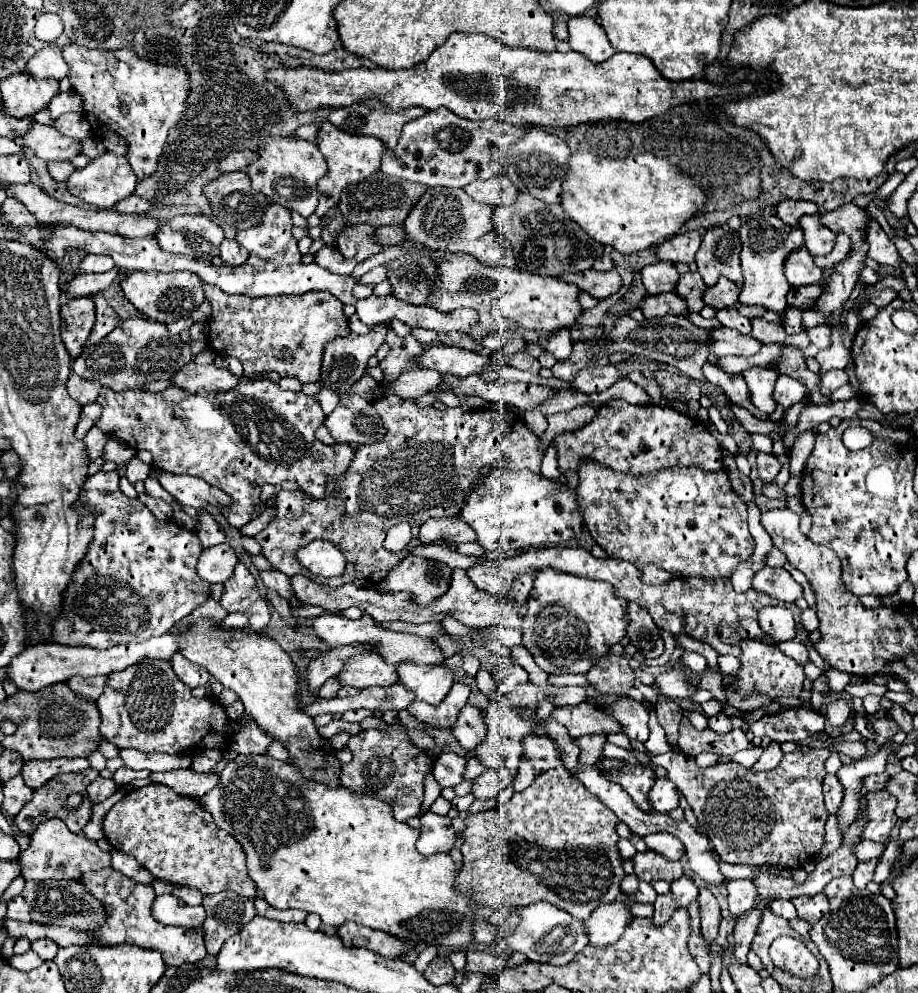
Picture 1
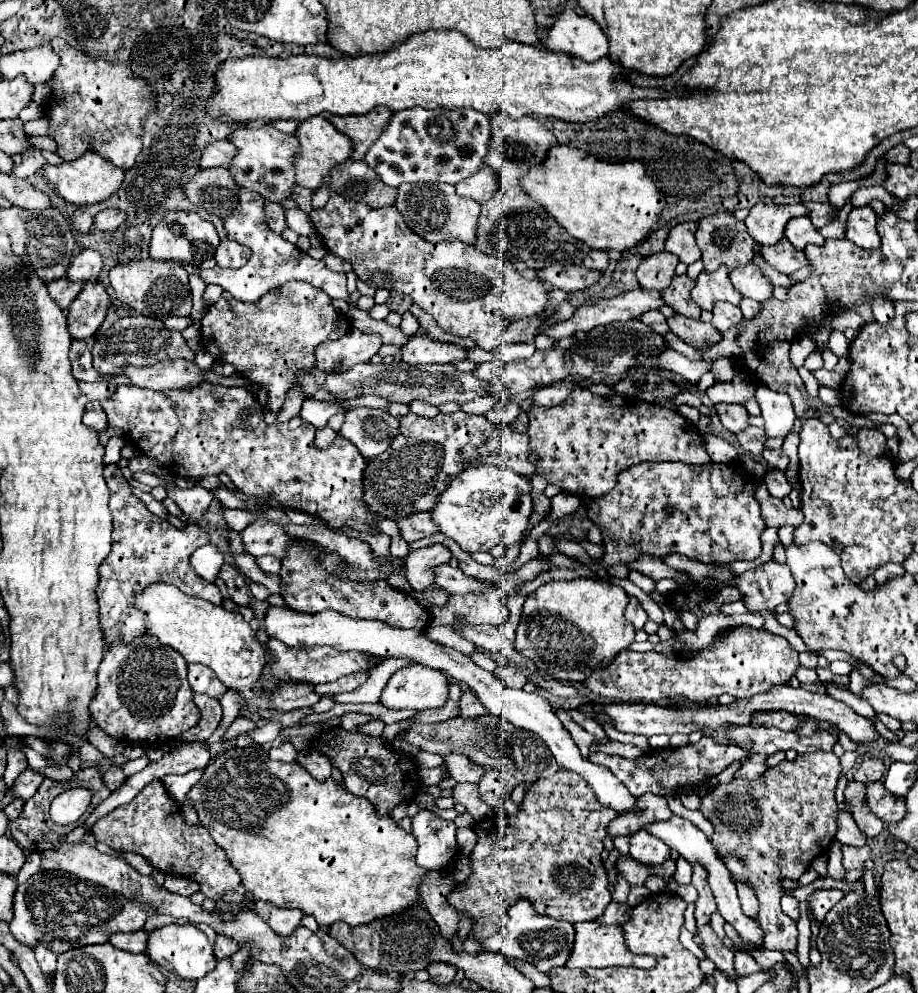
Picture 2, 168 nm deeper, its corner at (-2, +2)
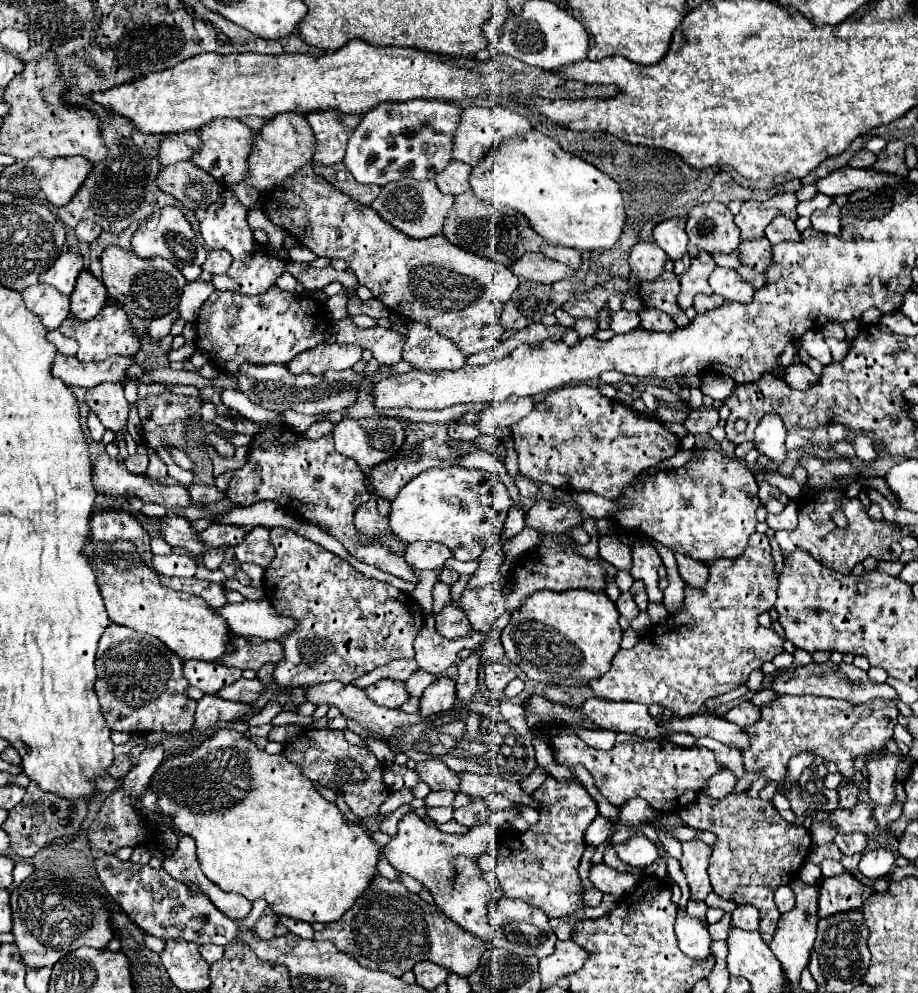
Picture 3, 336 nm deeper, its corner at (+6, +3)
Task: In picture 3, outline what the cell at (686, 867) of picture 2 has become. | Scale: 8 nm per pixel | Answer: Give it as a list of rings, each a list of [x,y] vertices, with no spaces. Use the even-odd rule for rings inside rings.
[[[663,832],[659,834],[659,840],[661,840],[661,844],[665,846],[665,850],[669,852],[669,856],[673,856],[675,860],[681,858],[681,842],[669,838],[669,834],[663,834]]]

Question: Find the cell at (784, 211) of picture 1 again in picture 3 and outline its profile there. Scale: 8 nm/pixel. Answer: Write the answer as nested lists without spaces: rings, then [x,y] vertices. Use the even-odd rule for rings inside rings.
[[[745,202],[735,216],[735,224],[741,230],[743,240],[755,240],[765,236],[765,226],[775,218],[773,210],[763,208],[759,202]]]

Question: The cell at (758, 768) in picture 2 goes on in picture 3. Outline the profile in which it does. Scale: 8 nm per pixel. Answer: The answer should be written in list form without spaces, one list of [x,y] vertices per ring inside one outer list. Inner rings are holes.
[[[721,770],[721,772],[717,772],[717,776],[711,776],[711,780],[707,784],[707,794],[715,800],[721,800],[735,788],[737,782],[739,782],[739,778],[733,772]]]

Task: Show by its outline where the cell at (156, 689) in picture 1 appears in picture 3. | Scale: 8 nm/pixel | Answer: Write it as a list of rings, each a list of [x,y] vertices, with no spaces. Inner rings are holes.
[[[111,624],[99,640],[95,664],[95,692],[101,704],[101,714],[111,732],[133,734],[165,730],[185,734],[193,728],[197,702],[185,694],[189,684],[183,678],[183,662],[177,654],[169,652],[161,640]]]

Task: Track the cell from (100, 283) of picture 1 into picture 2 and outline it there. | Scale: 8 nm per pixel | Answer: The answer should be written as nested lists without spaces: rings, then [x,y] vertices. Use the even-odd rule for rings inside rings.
[[[65,277],[47,283],[49,297],[63,309],[63,313],[67,313],[69,303],[79,295],[81,289],[83,289],[83,283],[71,283],[71,281],[65,281]]]

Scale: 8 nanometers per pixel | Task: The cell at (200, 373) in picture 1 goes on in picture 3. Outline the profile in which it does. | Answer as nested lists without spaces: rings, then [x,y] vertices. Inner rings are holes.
[[[57,352],[55,364],[53,364],[53,376],[61,378],[67,386],[81,386],[91,388],[103,382],[113,384],[125,384],[127,380],[127,368],[135,366],[135,358],[125,356],[111,356],[103,362],[79,362],[77,358],[67,358]]]

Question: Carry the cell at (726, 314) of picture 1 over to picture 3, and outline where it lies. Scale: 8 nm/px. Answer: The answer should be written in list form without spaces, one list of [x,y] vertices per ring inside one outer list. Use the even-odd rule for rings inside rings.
[[[695,296],[695,310],[699,314],[703,312],[709,312],[709,310],[715,310],[717,306],[721,306],[725,300],[721,296]]]

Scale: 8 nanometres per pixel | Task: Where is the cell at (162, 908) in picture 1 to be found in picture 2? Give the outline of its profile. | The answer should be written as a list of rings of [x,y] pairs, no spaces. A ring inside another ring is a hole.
[[[39,871],[31,875],[17,887],[13,909],[15,917],[9,927],[15,939],[31,949],[37,943],[43,943],[57,955],[83,945],[109,943],[113,933],[139,931],[151,915],[149,909],[133,905],[133,901],[121,897],[121,893],[113,893],[65,871]]]

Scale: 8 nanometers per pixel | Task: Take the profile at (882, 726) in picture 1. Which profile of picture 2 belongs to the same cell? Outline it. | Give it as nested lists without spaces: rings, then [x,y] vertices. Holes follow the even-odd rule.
[[[865,755],[859,769],[855,771],[853,779],[859,781],[859,783],[871,783],[871,781],[881,781],[885,773],[887,773],[887,767],[885,767],[885,763],[881,759]]]

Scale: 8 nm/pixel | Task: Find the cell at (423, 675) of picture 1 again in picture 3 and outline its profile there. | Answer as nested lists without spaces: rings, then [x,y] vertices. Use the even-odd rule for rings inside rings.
[[[383,678],[383,680],[375,682],[373,686],[365,688],[365,694],[373,702],[387,706],[387,708],[401,708],[401,704],[405,704],[411,698],[405,682],[389,680],[389,678]]]

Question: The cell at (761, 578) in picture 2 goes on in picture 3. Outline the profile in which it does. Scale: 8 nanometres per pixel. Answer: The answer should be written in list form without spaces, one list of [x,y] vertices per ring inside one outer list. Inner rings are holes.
[[[755,532],[749,536],[749,544],[739,558],[721,558],[709,562],[709,580],[705,588],[697,590],[685,586],[685,602],[679,614],[669,616],[667,620],[655,625],[640,638],[637,645],[631,649],[620,649],[613,662],[611,670],[591,680],[591,690],[605,700],[629,700],[639,704],[663,704],[673,708],[675,716],[691,716],[703,706],[707,698],[731,692],[743,686],[753,670],[761,670],[765,662],[771,662],[777,654],[783,652],[784,639],[773,629],[759,625],[757,616],[773,608],[777,600],[777,576],[775,562],[771,558],[769,538],[765,534]]]

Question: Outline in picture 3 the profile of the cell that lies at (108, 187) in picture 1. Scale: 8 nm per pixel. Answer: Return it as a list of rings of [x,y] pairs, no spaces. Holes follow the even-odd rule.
[[[71,156],[71,158],[31,158],[31,160],[19,160],[11,166],[7,166],[1,174],[1,190],[7,190],[11,194],[23,196],[23,198],[35,198],[51,202],[53,206],[65,206],[69,200],[77,194],[81,184],[85,182],[85,176],[93,170],[93,164],[85,160],[85,156]]]

